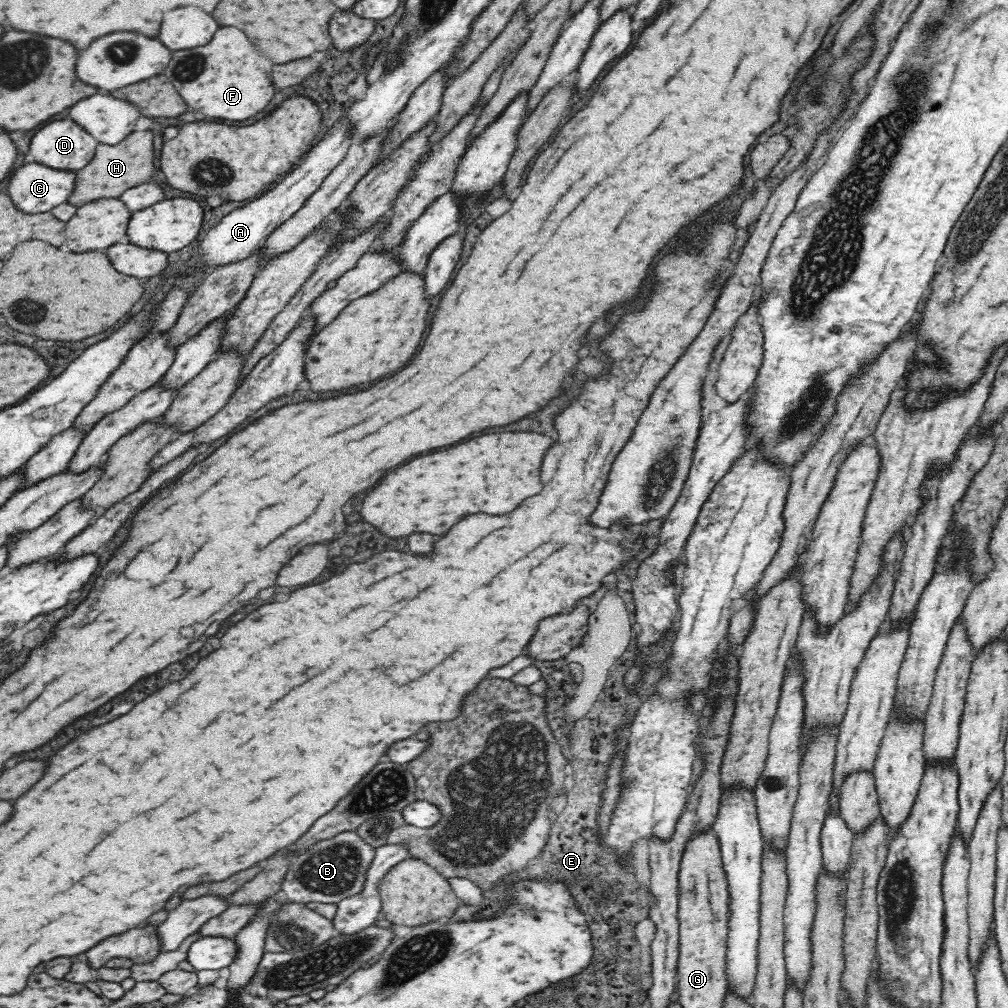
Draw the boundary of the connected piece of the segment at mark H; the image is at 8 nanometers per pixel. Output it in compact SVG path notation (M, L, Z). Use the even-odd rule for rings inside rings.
M134 132L132 136L128 136L128 140L116 146L100 144L92 164L76 172L76 186L74 186L72 196L68 198L68 204L80 208L92 200L119 198L128 188L148 182L152 174L154 174L154 152L152 152L152 134L150 132Z

